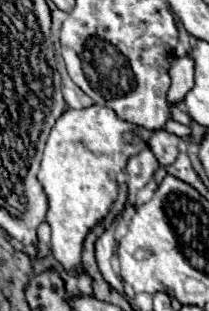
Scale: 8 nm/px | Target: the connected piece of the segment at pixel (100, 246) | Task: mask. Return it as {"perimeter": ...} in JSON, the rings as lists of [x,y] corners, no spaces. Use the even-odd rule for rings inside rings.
{"perimeter":[[[108,227],[98,239],[96,239],[96,245],[94,245],[94,251],[96,251],[96,263],[98,263],[98,269],[102,273],[102,277],[116,289],[124,295],[124,287],[122,287],[122,281],[120,277],[114,273],[112,265],[110,265],[110,257],[112,257],[112,251],[114,251],[114,227]]]}

